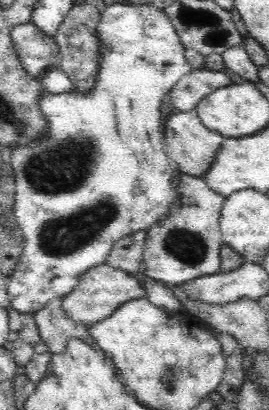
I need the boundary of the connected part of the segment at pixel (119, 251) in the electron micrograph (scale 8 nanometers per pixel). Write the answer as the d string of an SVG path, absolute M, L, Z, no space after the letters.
M146 230L122 236L113 244L107 263L114 268L137 274L142 262L144 242L146 242Z

